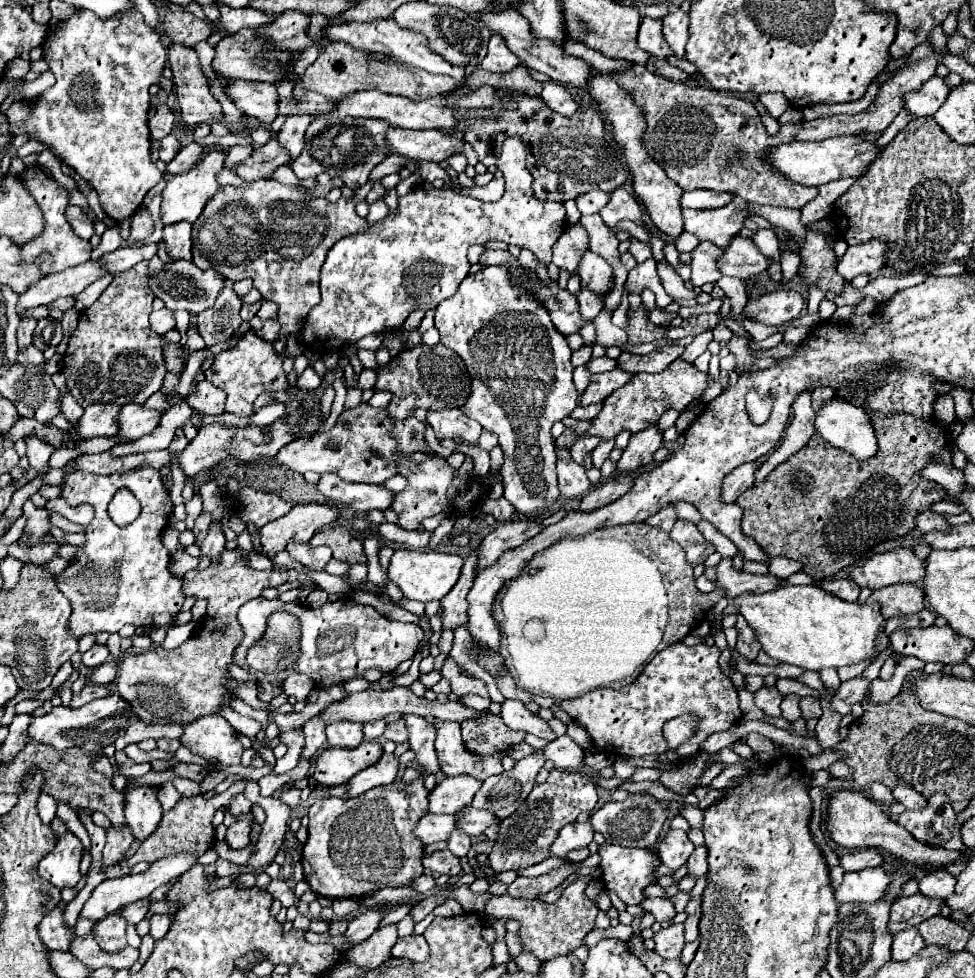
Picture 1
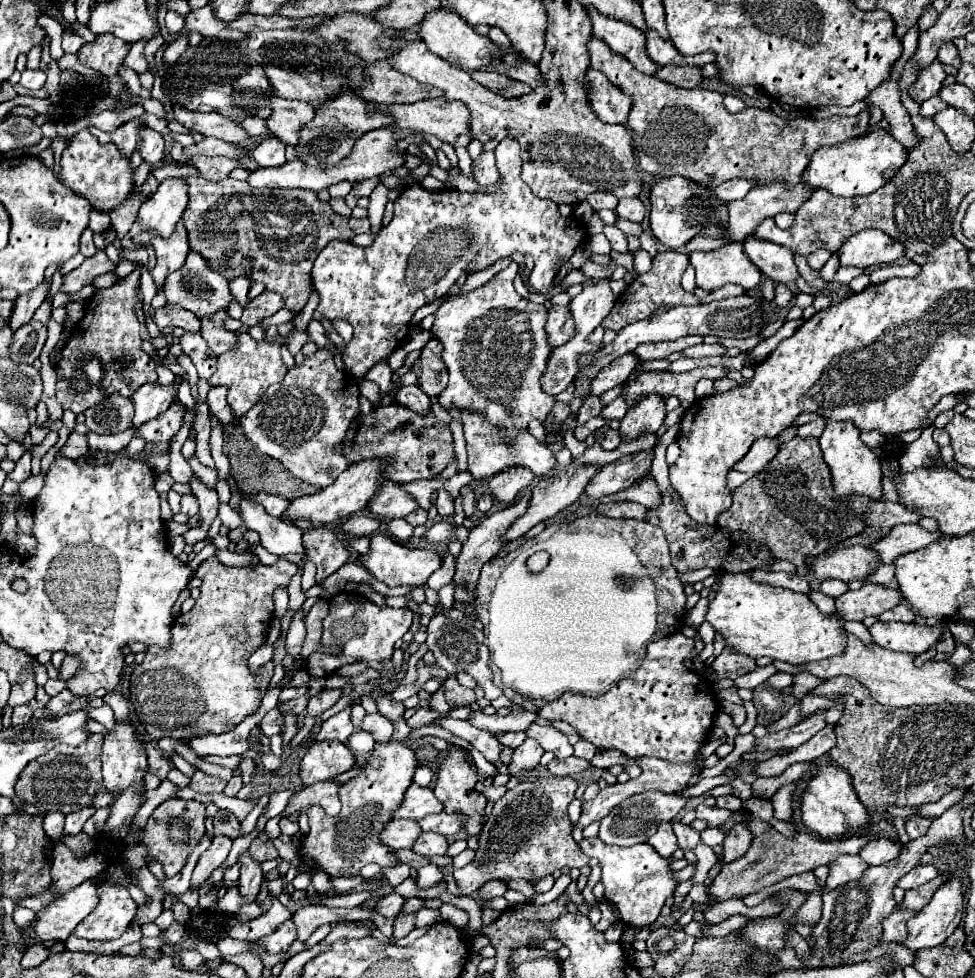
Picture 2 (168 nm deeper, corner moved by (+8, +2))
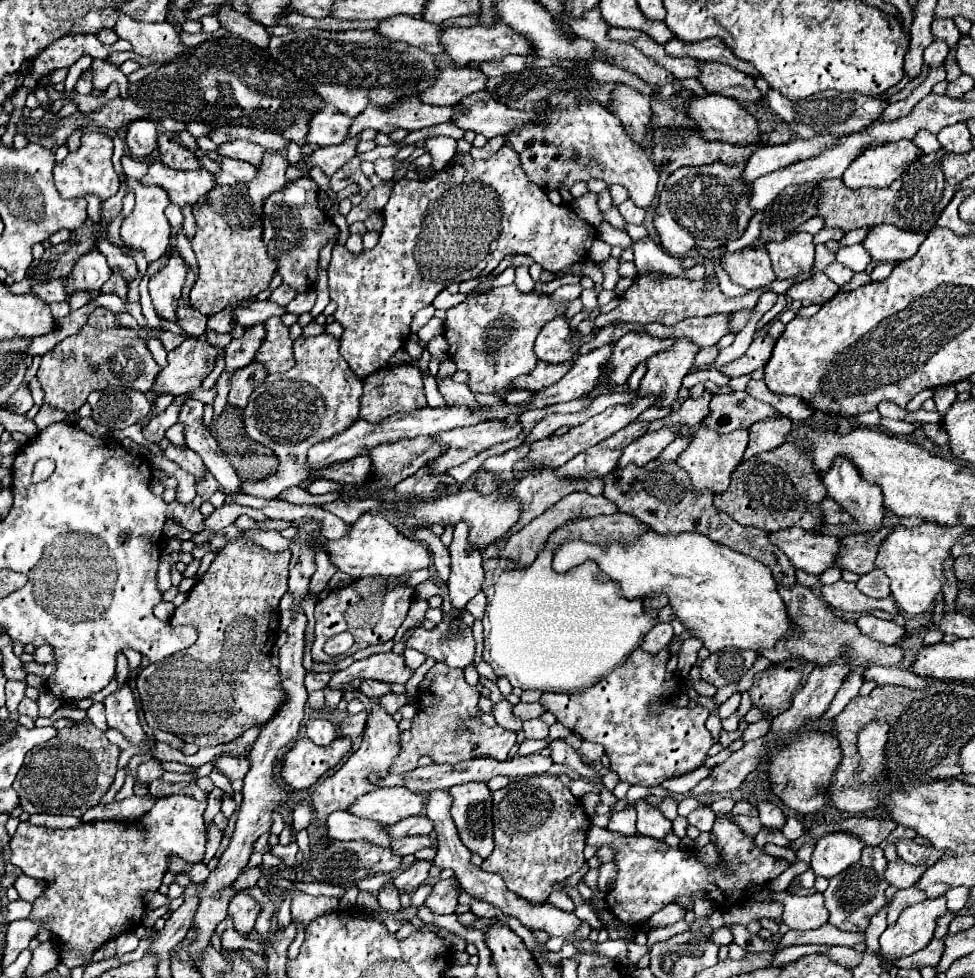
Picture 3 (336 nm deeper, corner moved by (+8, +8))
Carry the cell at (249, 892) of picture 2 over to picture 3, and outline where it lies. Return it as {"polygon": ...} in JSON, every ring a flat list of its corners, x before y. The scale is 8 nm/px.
{"polygon":[[236,893,236,897,230,901,230,907,228,907,228,915,232,917,234,929,242,937,248,937,254,931,254,923,260,911,262,911,262,905,244,893]]}

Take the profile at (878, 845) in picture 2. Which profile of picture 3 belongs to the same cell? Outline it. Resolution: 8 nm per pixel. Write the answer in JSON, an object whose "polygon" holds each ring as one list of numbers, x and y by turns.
{"polygon":[[898,841,896,851,902,861,912,865,924,865,924,867,932,867,944,855,942,851,936,851,936,847,932,845,918,845,914,841]]}

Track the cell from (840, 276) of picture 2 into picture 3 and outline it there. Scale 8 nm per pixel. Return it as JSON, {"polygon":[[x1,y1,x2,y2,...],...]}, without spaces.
{"polygon":[[850,245,850,247,842,247,838,253,836,253,836,259,838,263,850,267,852,271,866,271,866,267,870,265,870,255,868,251,864,251,862,245]]}

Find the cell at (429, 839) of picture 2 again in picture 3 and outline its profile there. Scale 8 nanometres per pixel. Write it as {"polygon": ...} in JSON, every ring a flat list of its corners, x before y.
{"polygon":[[402,837,402,839,396,839,392,843,392,851,396,851,396,855,412,855,424,847,432,847,434,845,434,839,432,837]]}

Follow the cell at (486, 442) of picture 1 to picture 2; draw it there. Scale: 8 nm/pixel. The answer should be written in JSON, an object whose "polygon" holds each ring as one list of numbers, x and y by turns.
{"polygon":[[464,413,464,439,466,439,466,451,468,451,468,471,476,479,486,479,492,477,512,465,526,465,530,467,538,477,552,473,552,469,558,465,554,453,538,443,530,433,522,433,514,439,514,445,508,445,508,439,504,437,502,431,498,431,494,425,486,423,480,415,476,413]]}

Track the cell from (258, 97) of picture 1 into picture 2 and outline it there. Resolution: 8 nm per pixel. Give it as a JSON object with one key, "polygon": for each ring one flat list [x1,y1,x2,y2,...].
{"polygon":[[272,95,272,115,266,119,268,131,280,137,286,145,298,143,298,131,312,119,312,105,304,105,304,101,288,101]]}

